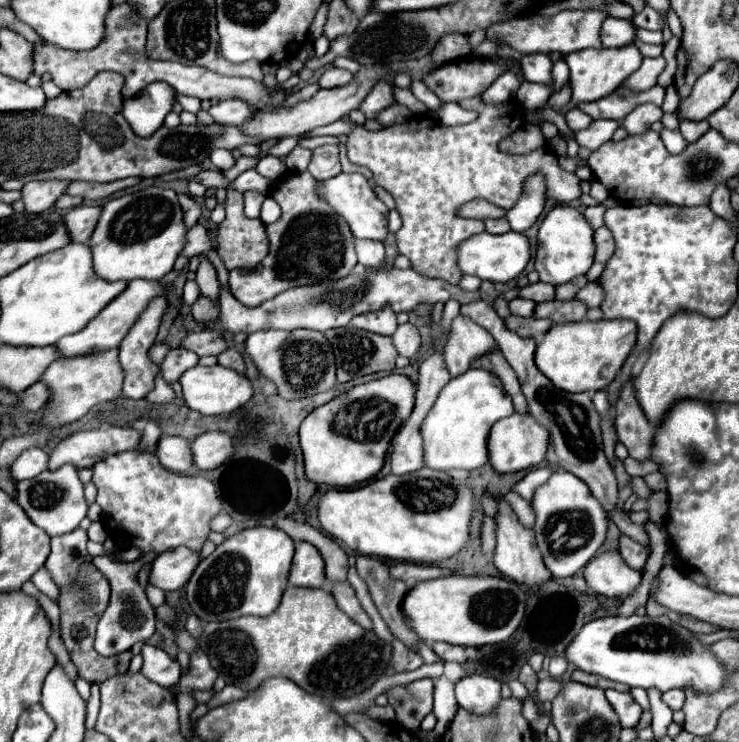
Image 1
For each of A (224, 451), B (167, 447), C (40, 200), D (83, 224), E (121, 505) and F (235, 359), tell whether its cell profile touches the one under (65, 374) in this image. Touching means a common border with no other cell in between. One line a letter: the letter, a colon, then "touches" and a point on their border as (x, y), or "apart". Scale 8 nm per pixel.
A: apart
B: apart
C: apart
D: apart
E: apart
F: apart

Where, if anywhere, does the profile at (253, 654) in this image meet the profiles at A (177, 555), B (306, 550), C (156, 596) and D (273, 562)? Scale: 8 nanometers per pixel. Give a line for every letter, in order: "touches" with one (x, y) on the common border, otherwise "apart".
A: apart
B: touches (307, 586)
C: apart
D: touches (250, 615)

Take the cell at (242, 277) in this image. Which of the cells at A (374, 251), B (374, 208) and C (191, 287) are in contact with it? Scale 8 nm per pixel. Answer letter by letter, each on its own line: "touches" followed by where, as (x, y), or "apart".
A: touches (355, 250)
B: touches (335, 211)
C: apart

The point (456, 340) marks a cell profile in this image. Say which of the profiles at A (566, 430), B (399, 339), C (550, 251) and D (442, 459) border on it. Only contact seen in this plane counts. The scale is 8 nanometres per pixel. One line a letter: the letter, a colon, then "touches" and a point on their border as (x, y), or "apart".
A: touches (482, 327)
B: apart
C: apart
D: touches (461, 374)

